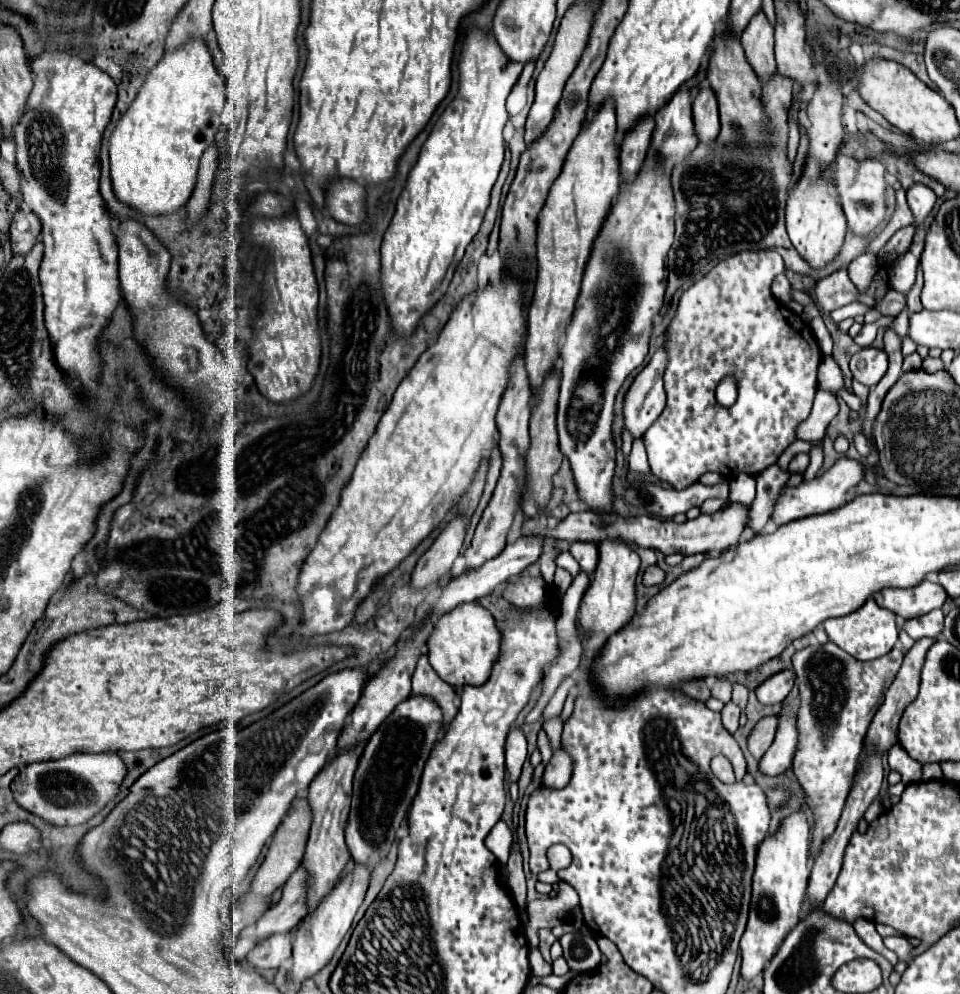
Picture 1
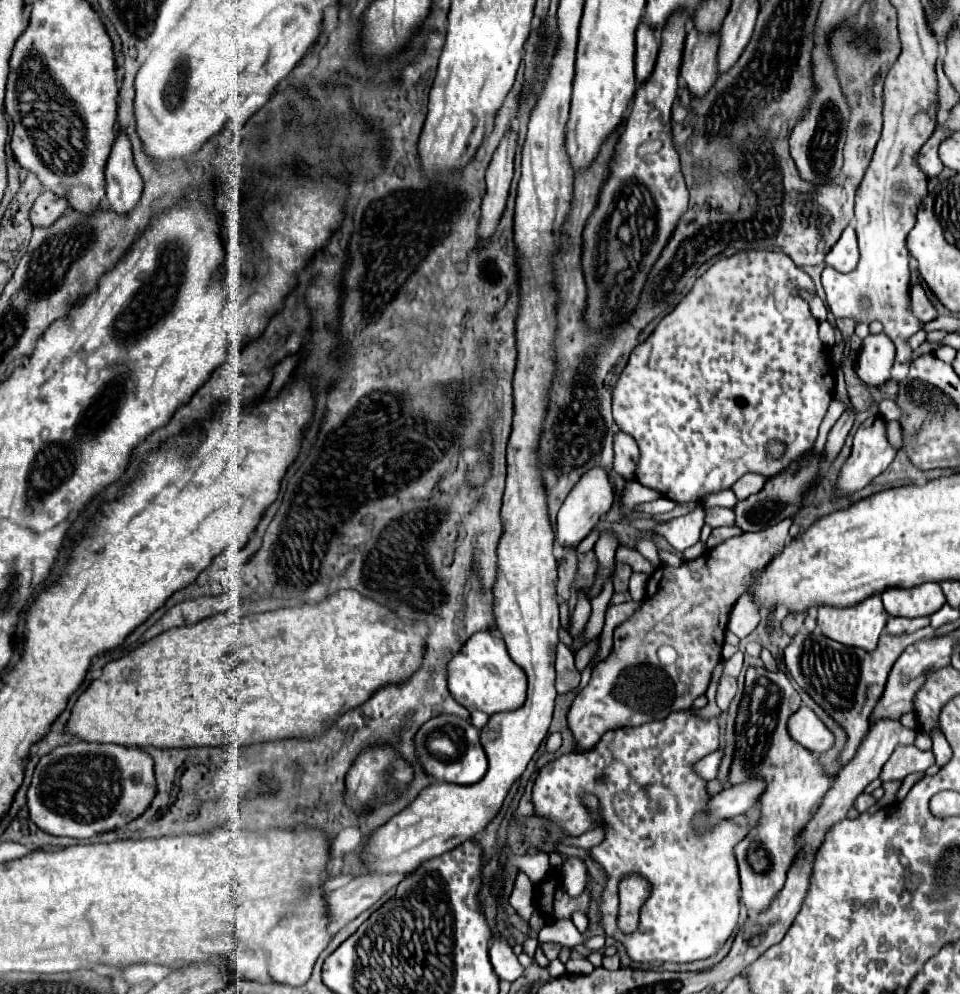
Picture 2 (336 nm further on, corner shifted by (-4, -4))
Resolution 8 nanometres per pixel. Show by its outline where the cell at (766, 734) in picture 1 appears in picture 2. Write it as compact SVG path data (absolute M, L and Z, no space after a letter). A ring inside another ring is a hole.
M801 706L789 718L789 734L793 736L793 740L797 740L799 744L803 744L807 750L815 754L827 752L835 744L833 732L807 706Z

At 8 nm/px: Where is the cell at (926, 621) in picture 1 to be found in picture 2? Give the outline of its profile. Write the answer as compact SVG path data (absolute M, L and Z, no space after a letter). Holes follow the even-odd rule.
M889 616L885 632L887 634L907 634L907 632L915 632L923 626L929 626L929 618L899 618L899 616Z

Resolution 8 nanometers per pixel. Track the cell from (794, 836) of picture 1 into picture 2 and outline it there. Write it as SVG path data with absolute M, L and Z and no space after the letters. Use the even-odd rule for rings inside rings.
M749 666L745 672L745 688L743 698L739 702L737 718L735 718L735 752L733 752L733 764L729 770L729 784L741 784L747 778L763 778L765 790L759 796L759 808L761 818L755 830L751 830L737 846L735 846L735 858L739 866L739 880L741 880L741 900L747 906L749 916L755 916L763 912L773 896L783 888L785 876L789 866L793 864L793 856L797 852L795 838L803 830L805 822L813 814L813 808L821 802L825 792L831 786L831 776L825 772L825 768L819 764L817 756L809 752L807 748L801 748L801 744L795 744L795 740L789 736L787 720L791 714L795 714L801 706L801 698L789 678L783 672L769 672L767 668L755 668Z

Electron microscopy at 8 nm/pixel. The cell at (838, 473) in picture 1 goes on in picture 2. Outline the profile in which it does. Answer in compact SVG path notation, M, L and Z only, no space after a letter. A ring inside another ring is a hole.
M883 416L867 418L853 438L853 450L849 460L841 468L837 490L851 494L865 488L893 462L895 454L897 450L889 444L885 434Z

